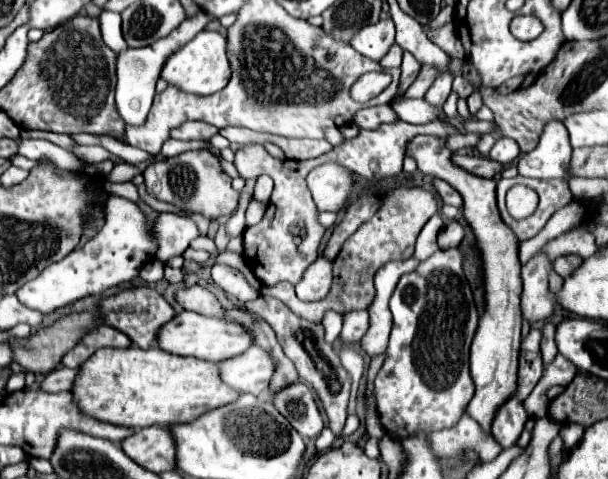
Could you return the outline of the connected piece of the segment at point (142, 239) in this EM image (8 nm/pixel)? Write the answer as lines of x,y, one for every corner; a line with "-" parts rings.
116,195
106,201
104,219
106,223
96,237
92,237
84,247
74,249
62,261
46,267
36,279
20,287
16,291
16,297
30,309
52,313
78,299
100,295
106,289
118,287
122,283
132,283
140,275
140,269
156,257
156,237
152,223
136,203

